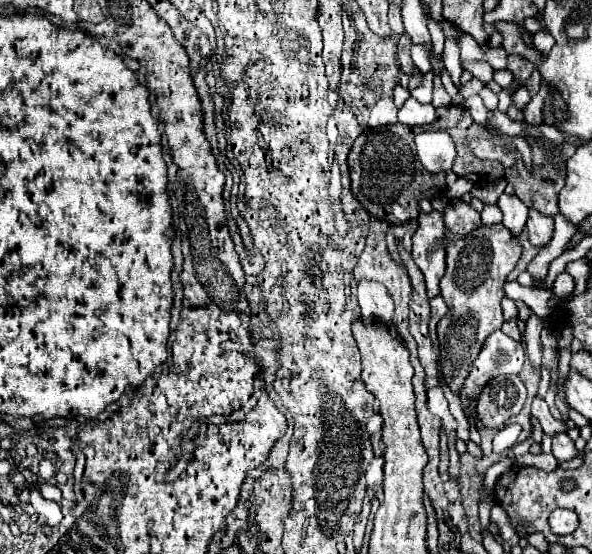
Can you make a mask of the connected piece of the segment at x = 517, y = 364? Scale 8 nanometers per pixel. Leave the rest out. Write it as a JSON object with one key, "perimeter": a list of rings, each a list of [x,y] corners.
{"perimeter":[[[493,332],[485,340],[477,360],[469,368],[469,376],[463,382],[463,388],[459,390],[461,408],[465,408],[471,400],[477,402],[485,384],[493,380],[495,376],[519,374],[523,368],[523,362],[525,362],[523,344],[517,340],[511,340],[503,332]]]}

